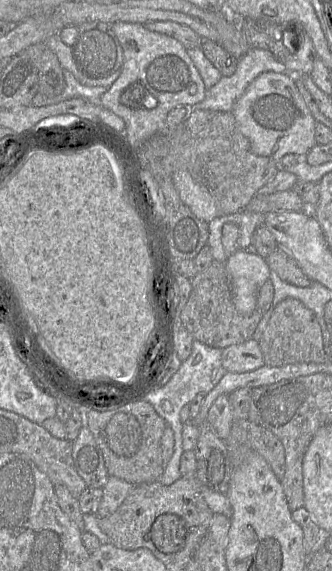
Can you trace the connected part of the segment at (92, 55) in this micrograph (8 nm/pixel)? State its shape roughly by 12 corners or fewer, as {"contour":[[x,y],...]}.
{"contour":[[111,24],[78,28],[73,75],[109,88],[120,76],[123,48]]}

